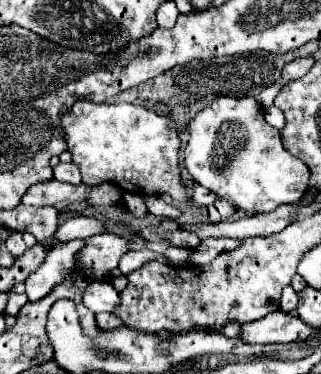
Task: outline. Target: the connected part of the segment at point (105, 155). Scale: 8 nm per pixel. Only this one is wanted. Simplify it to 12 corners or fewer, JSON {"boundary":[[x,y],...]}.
{"boundary":[[77,100],[61,118],[83,184],[187,206],[177,126]]}

